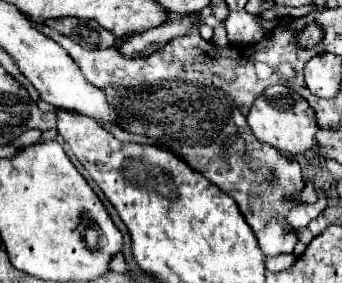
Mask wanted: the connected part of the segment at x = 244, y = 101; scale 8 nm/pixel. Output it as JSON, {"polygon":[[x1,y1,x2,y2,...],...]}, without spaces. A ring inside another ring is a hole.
{"polygon":[[194,21,190,33,184,37,168,41,162,49,146,57,128,59,118,53,118,45,126,41,126,37,118,39,110,49,88,51,60,35,54,27,34,27,62,45,82,69,86,81,106,93,106,99,114,105,118,117,122,117,122,121,118,121,122,131,156,139,158,147,172,151,186,163,190,155,192,169,208,171,208,179,212,177,214,185,242,205,240,211,250,217,247,223,254,229,264,255,294,251,298,239,292,225,286,223,286,217,300,201,284,199,304,189,300,163,254,139,246,125,246,115,266,87,284,85,288,81,294,89,304,87,302,97,310,101,312,95,306,89,302,69,314,49,296,49,292,41,288,49,286,43,280,45,280,49,272,45,264,45,264,49,236,45,232,45,232,49,218,49,214,41,204,41,200,37,200,21],[204,163,206,169,202,169]]}

